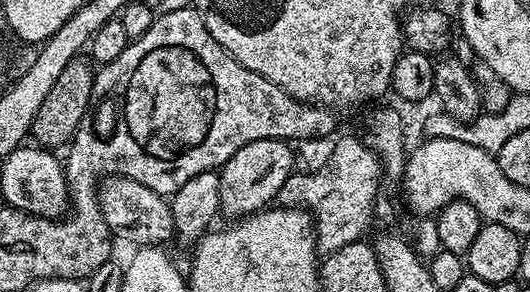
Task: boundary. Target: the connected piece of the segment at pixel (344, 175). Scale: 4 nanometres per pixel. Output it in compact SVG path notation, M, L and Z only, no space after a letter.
M350 135L340 138L334 145L326 165L314 173L300 173L294 171L287 177L285 183L279 188L277 202L283 208L305 208L312 212L316 227L317 250L324 255L336 253L344 246L361 240L365 231L372 225L374 202L380 191L378 187L382 180L382 164L379 156L367 146L363 138Z

